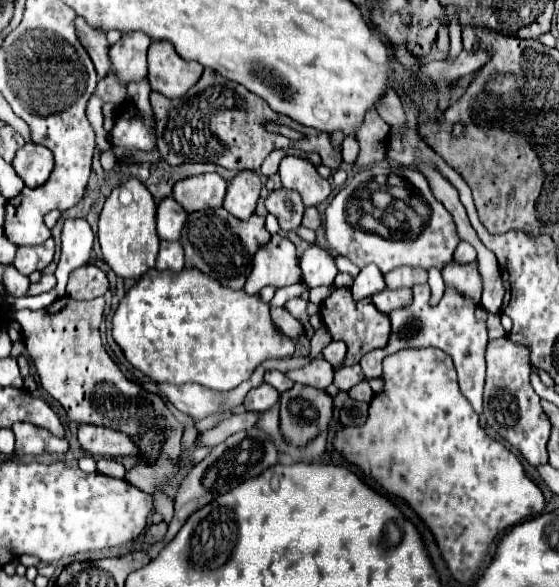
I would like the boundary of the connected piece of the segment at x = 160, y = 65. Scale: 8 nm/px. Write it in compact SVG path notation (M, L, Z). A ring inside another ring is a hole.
M167 41L151 43L147 63L149 63L151 89L169 99L181 97L187 89L191 89L199 81L203 73L203 65L181 59L173 43Z

